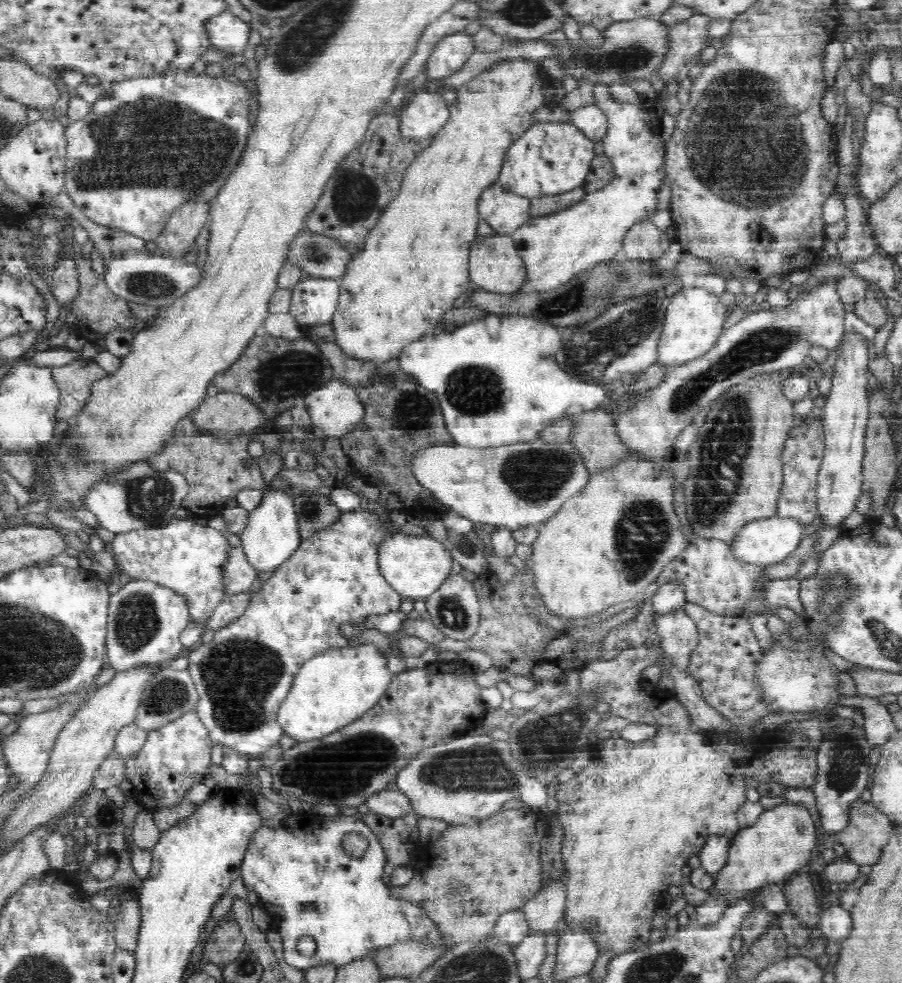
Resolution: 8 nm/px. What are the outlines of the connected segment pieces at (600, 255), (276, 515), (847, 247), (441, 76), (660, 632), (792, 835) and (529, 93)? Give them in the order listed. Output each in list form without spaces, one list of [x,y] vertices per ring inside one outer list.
[[[598,100],[598,107],[604,112],[608,120],[608,130],[602,138],[604,154],[609,158],[613,166],[613,179],[604,186],[602,190],[588,193],[586,198],[566,207],[564,210],[556,211],[549,215],[532,216],[523,225],[520,225],[509,236],[516,245],[517,253],[524,259],[524,265],[528,274],[527,285],[519,292],[544,292],[554,290],[579,272],[591,270],[598,263],[609,261],[622,255],[623,238],[631,226],[636,222],[651,220],[658,210],[658,192],[664,184],[664,174],[667,174],[666,148],[662,140],[658,138],[660,122],[656,110],[652,108],[640,108],[634,104],[626,104],[619,100]]]
[[[287,489],[271,490],[265,493],[262,502],[249,512],[249,518],[240,539],[248,563],[257,574],[275,572],[296,553],[303,542],[299,534],[298,516],[293,505],[293,492]]]
[[[852,187],[843,198],[845,206],[844,219],[847,230],[844,237],[837,241],[837,250],[841,262],[860,262],[879,252],[878,244],[868,224],[867,213],[862,209],[858,192]]]
[[[463,31],[446,36],[436,44],[425,67],[429,83],[445,80],[462,69],[475,52],[471,37]]]
[[[684,609],[655,616],[655,634],[670,662],[689,674],[689,661],[698,646],[698,630]]]
[[[785,802],[770,809],[765,809],[752,826],[741,829],[731,840],[726,866],[714,878],[714,884],[708,892],[716,899],[728,901],[728,906],[730,906],[738,902],[738,900],[744,900],[748,890],[756,891],[770,885],[781,885],[789,876],[796,874],[799,868],[807,865],[817,841],[814,818],[802,804]]]
[[[508,58],[504,61],[498,62],[491,68],[488,68],[483,74],[471,79],[470,82],[466,82],[456,88],[456,103],[452,104],[451,118],[448,122],[437,132],[433,137],[432,144],[428,148],[424,148],[421,154],[418,154],[409,168],[404,174],[404,179],[399,190],[396,194],[396,198],[392,199],[392,202],[386,206],[384,212],[380,215],[376,226],[372,227],[372,230],[365,238],[363,249],[360,252],[353,255],[352,260],[349,262],[346,272],[341,276],[342,284],[339,284],[339,301],[336,312],[334,312],[332,326],[334,326],[334,336],[336,336],[336,345],[339,346],[341,352],[350,358],[355,358],[356,361],[373,361],[381,360],[388,361],[391,359],[397,359],[401,350],[408,344],[422,335],[426,335],[431,332],[456,302],[456,298],[462,294],[462,292],[468,292],[472,289],[470,282],[470,269],[469,266],[469,254],[471,250],[472,242],[477,240],[478,234],[478,222],[481,220],[478,210],[478,201],[481,192],[492,186],[492,184],[498,183],[501,166],[505,161],[506,151],[509,146],[522,136],[523,132],[526,132],[532,126],[537,124],[535,117],[533,116],[536,110],[544,106],[557,109],[559,104],[551,106],[547,103],[544,97],[544,90],[539,88],[545,87],[547,82],[550,81],[550,76],[543,73],[542,66],[539,62],[518,58]]]

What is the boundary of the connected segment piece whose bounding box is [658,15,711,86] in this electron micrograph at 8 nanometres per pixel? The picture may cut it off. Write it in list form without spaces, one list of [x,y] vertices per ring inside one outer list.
[[[692,15],[685,21],[667,27],[670,46],[666,59],[658,69],[666,86],[669,84],[667,81],[677,81],[682,78],[689,67],[689,60],[693,56],[700,55],[708,46],[710,38],[707,28],[710,21],[708,16]]]

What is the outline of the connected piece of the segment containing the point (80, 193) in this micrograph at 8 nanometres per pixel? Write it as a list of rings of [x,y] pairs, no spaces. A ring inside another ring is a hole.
[[[174,70],[159,74],[152,74],[146,77],[130,78],[124,81],[102,82],[102,96],[93,104],[92,111],[78,121],[69,122],[65,128],[67,140],[67,154],[64,191],[68,193],[73,203],[80,207],[83,213],[96,224],[117,228],[139,236],[140,238],[156,241],[160,233],[164,230],[168,219],[172,216],[184,202],[197,201],[210,203],[219,194],[219,190],[224,187],[227,179],[237,168],[244,148],[248,141],[248,116],[249,103],[252,98],[259,96],[256,91],[255,80],[246,82],[246,86],[233,84],[225,78],[210,78],[206,73],[196,74],[194,70]]]

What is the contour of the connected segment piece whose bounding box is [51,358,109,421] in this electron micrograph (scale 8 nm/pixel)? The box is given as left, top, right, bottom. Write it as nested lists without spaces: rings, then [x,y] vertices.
[[[83,358],[51,369],[61,394],[56,416],[63,421],[80,412],[91,393],[92,383],[109,375],[96,361]]]

